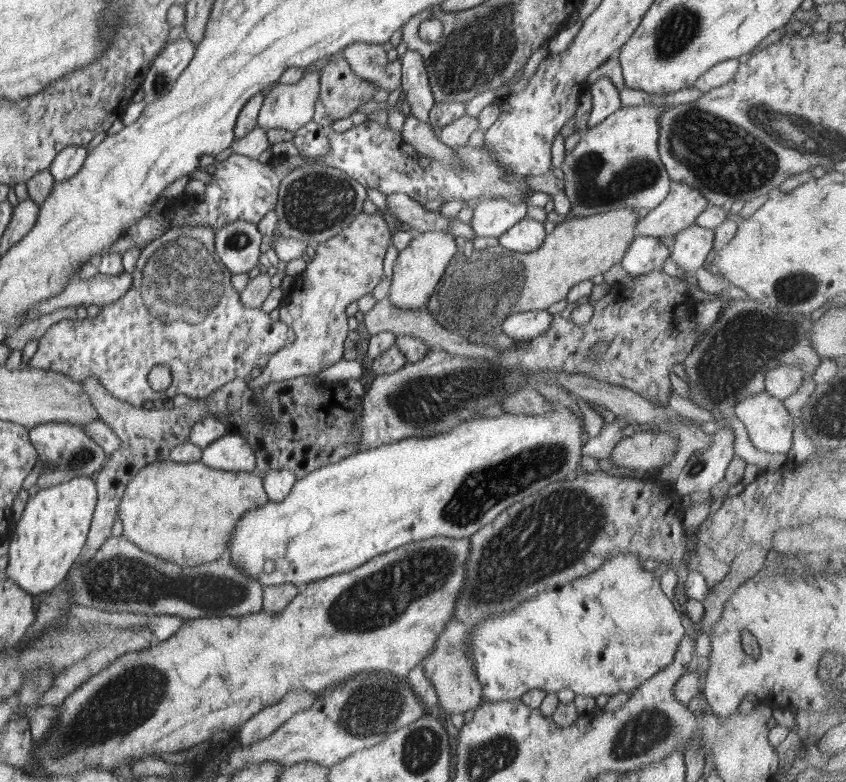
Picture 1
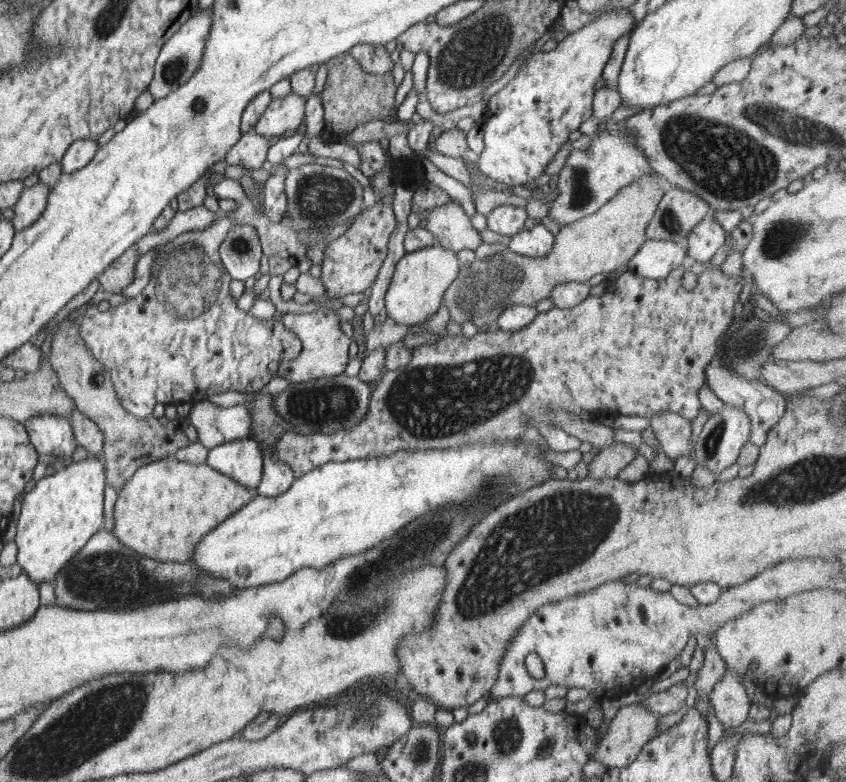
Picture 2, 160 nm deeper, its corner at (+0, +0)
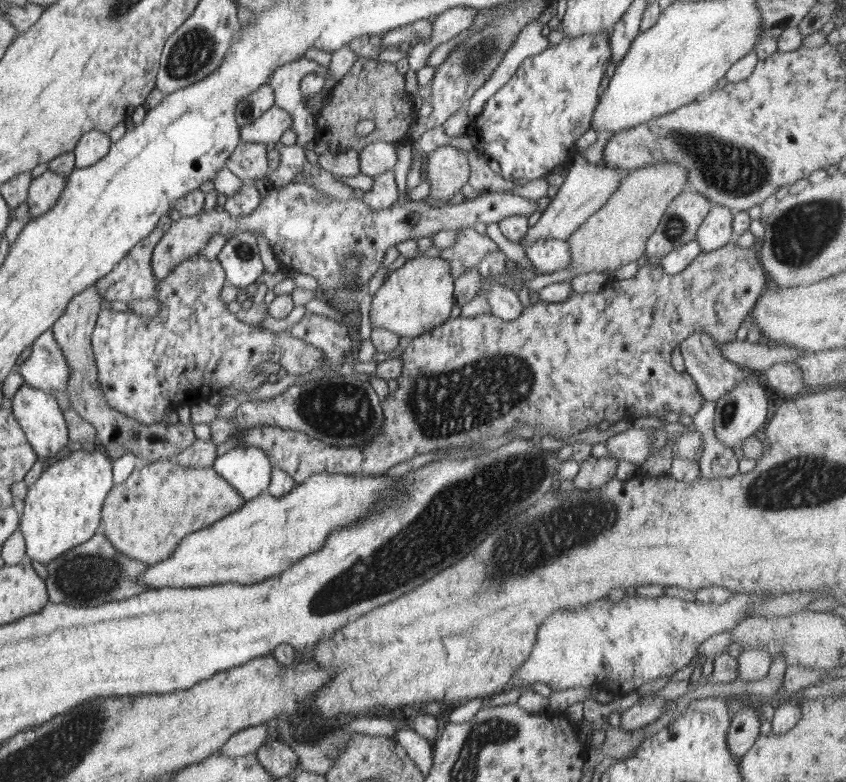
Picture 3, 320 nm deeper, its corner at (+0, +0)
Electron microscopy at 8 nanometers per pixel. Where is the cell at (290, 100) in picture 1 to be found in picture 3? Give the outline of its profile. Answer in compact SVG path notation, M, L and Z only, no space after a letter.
M274 105L262 113L252 124L239 128L241 142L273 145L278 143L282 134L291 128L289 111Z

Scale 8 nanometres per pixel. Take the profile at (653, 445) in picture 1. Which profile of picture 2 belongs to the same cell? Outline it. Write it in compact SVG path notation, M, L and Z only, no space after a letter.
M615 442L608 448L601 449L589 463L588 470L595 479L612 479L628 466L636 456L637 449L625 443Z

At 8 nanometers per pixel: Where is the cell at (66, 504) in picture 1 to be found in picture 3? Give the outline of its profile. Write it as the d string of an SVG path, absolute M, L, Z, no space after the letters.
M98 448L93 452L84 449L71 452L68 458L45 467L40 478L28 487L19 528L25 541L25 554L29 561L37 560L47 565L54 559L58 559L60 555L64 555L65 552L72 551L74 547L86 543L101 530L102 507L114 485L112 465L111 458L104 450Z

